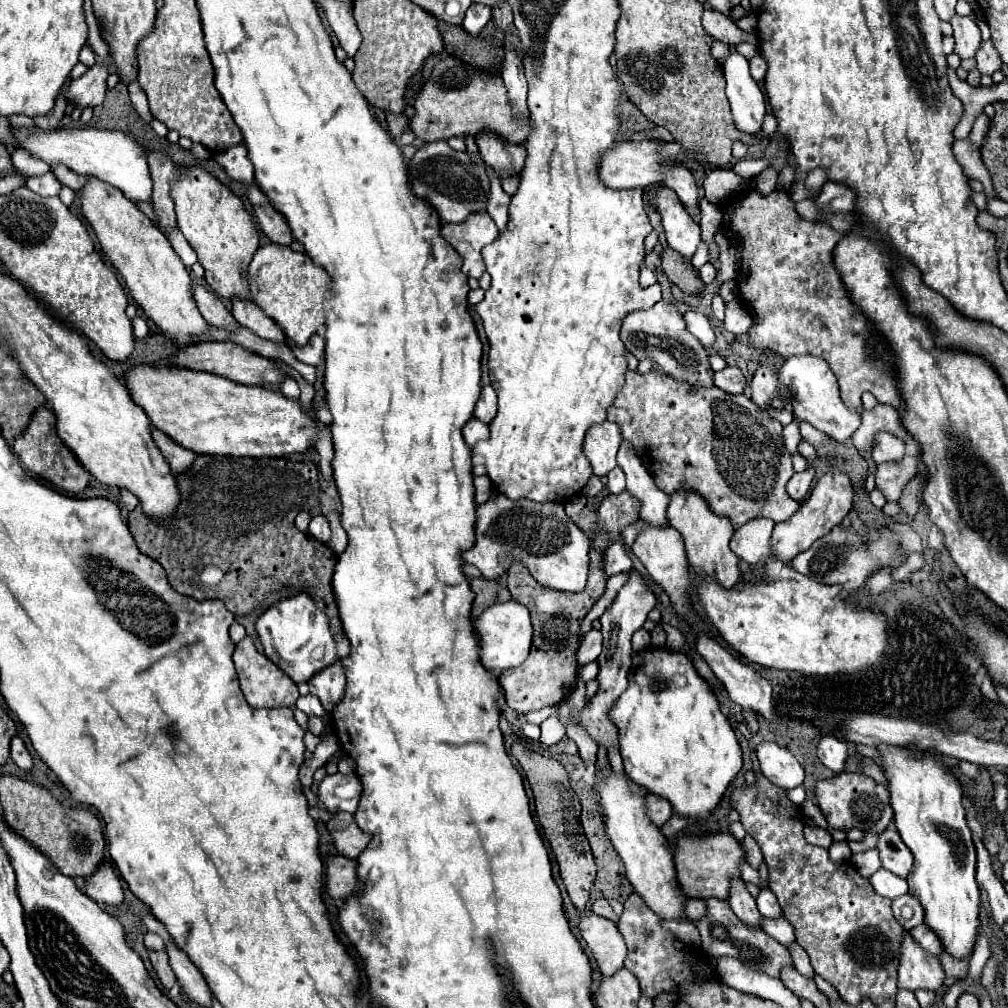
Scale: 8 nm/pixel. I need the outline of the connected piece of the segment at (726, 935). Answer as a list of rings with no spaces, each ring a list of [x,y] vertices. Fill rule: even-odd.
[[[707,898],[705,904],[707,904],[707,914],[705,914],[705,918],[697,920],[695,926],[701,934],[703,950],[707,950],[711,956],[739,958],[747,966],[751,966],[755,970],[761,970],[761,972],[765,972],[769,976],[775,976],[775,978],[779,978],[779,972],[785,964],[791,964],[789,950],[783,944],[779,944],[775,938],[765,934],[763,930],[749,930],[749,926],[745,926],[745,922],[737,922],[737,916],[729,908],[727,900]]]

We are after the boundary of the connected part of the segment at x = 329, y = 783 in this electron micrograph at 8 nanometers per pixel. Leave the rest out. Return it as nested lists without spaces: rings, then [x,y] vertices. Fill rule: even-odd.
[[[331,774],[319,784],[319,802],[331,812],[355,814],[361,798],[361,782],[355,774]]]

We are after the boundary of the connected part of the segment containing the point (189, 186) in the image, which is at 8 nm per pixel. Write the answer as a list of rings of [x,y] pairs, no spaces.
[[[179,166],[179,178],[171,182],[177,226],[193,246],[205,268],[205,280],[223,298],[249,298],[247,266],[259,248],[259,232],[243,202],[213,174],[201,166]]]

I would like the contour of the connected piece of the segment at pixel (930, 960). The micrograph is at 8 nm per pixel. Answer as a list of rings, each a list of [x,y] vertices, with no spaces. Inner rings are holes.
[[[909,932],[903,934],[901,958],[899,958],[899,988],[907,990],[939,990],[945,980],[945,972],[939,964],[939,958],[925,954]]]

